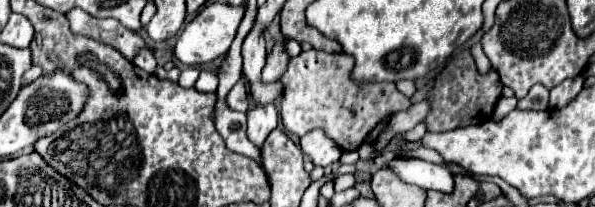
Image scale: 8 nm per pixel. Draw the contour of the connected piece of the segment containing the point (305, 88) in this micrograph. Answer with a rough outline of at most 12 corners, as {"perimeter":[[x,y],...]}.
{"perimeter":[[311,48],[281,76],[281,120],[345,152],[411,108],[393,82],[357,86],[353,58]]}

